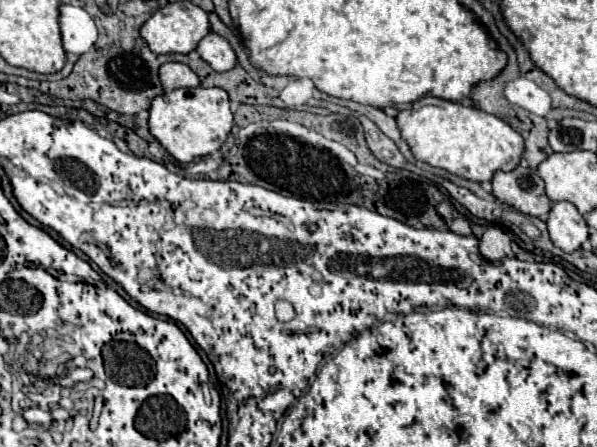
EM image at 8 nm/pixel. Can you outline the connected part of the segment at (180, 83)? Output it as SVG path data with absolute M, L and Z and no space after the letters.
M164 63L160 67L160 81L164 91L174 91L180 87L198 87L198 75L184 63Z

